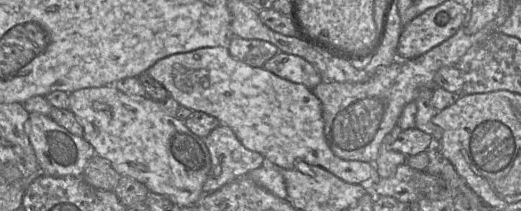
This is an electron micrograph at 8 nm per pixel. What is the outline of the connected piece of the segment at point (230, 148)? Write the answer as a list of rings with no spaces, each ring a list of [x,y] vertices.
[[[220,125],[203,139],[209,151],[211,169],[203,185],[203,195],[248,175],[266,162],[263,155],[245,148],[234,131]]]

